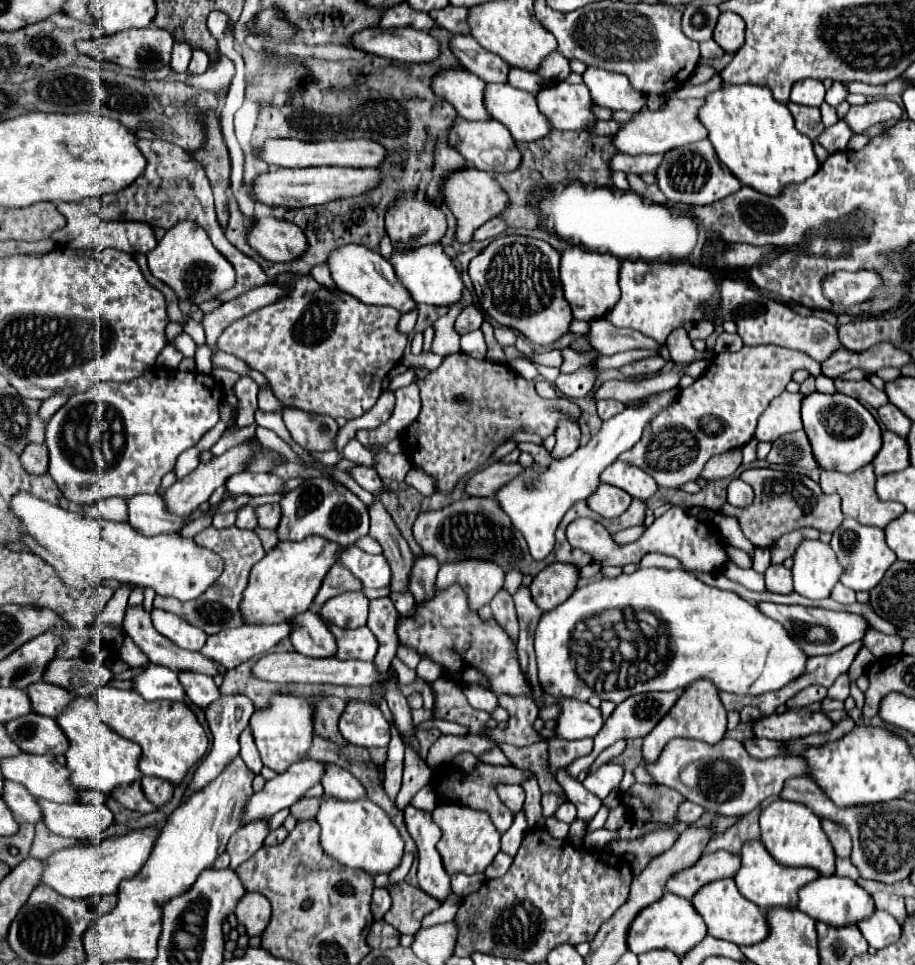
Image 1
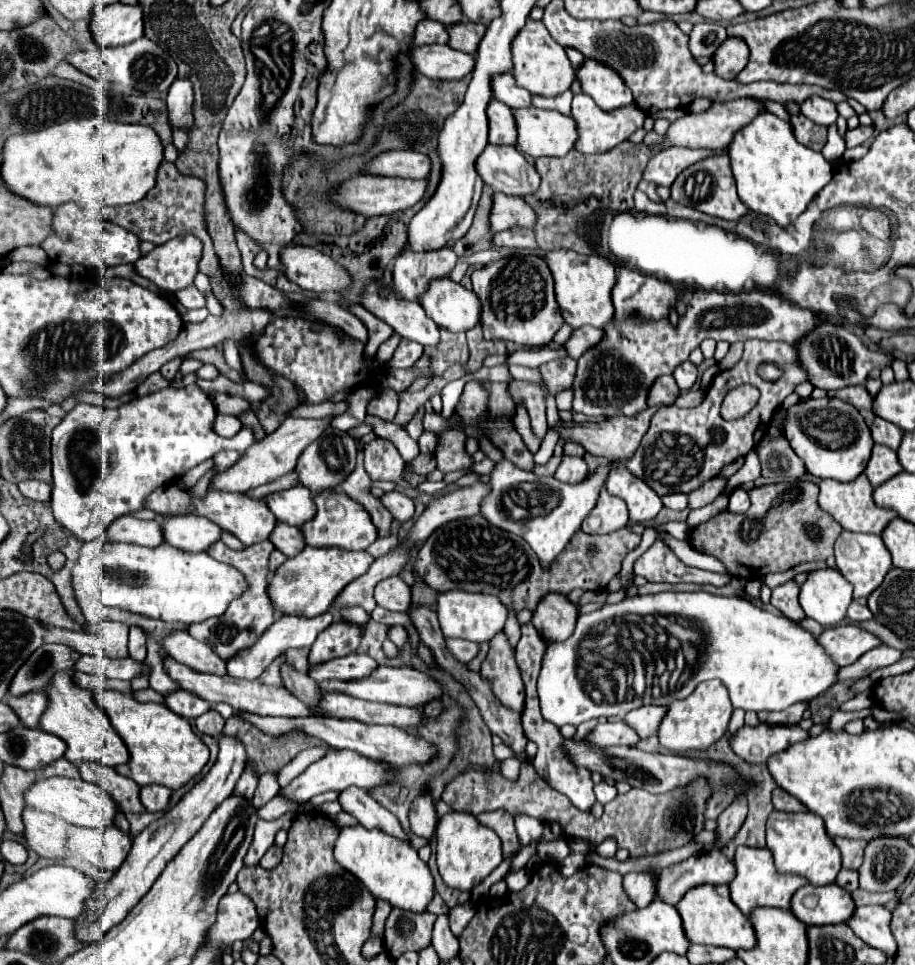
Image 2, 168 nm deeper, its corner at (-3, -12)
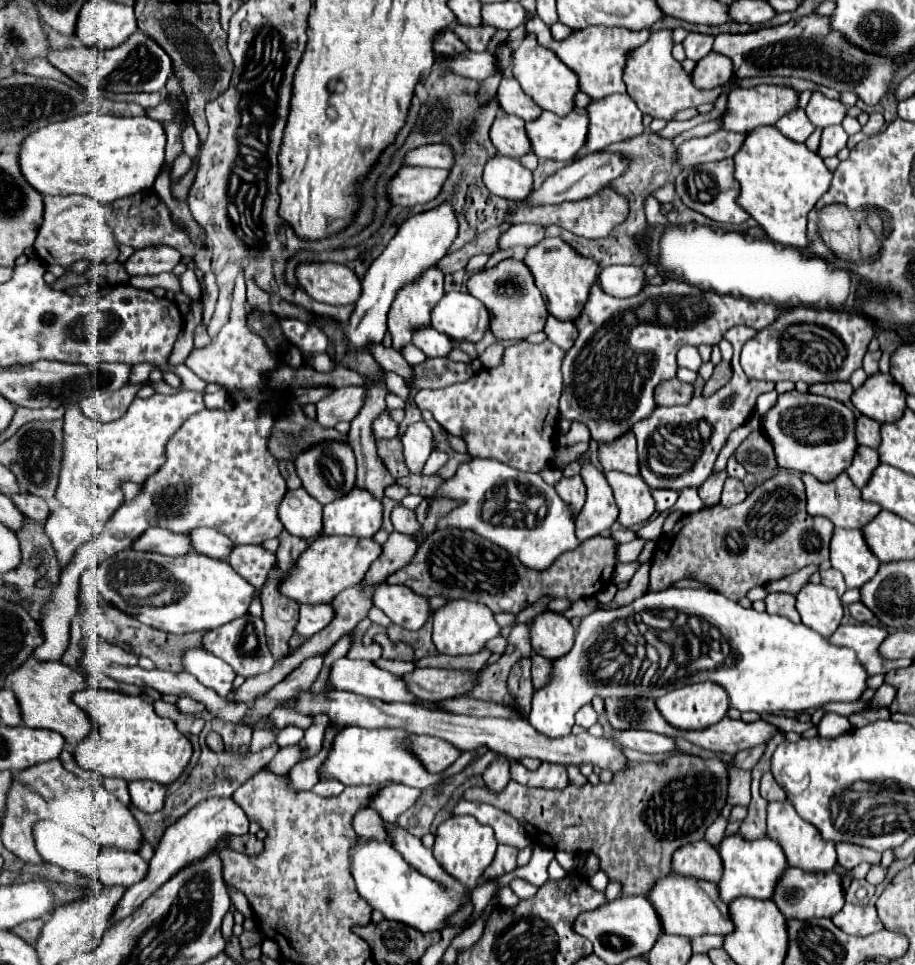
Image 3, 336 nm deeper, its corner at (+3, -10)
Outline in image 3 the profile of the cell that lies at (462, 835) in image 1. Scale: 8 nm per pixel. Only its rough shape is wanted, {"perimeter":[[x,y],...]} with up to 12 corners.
{"perimeter":[[474,816],[436,830],[434,856],[466,888],[476,888],[498,842]]}

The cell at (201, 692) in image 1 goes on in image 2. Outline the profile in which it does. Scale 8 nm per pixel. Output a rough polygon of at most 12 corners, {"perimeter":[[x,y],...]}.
{"perimeter":[[216,710],[198,716],[198,732],[220,736],[224,718]]}

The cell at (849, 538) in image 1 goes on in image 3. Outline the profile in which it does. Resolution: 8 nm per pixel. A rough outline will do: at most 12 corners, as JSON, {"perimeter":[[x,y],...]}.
{"perimeter":[[836,528],[830,562],[848,588],[860,588],[880,566],[862,532]]}

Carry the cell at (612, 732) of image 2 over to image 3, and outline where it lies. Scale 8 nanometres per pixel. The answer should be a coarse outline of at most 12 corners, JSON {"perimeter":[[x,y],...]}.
{"perimeter":[[614,732],[620,744],[646,754],[678,752],[674,738],[656,732]]}

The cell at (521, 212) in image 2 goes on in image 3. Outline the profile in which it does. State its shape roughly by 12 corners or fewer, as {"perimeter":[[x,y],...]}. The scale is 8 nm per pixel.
{"perimeter":[[612,188],[554,206],[516,202],[512,224],[558,224],[576,236],[606,238],[628,218]]}

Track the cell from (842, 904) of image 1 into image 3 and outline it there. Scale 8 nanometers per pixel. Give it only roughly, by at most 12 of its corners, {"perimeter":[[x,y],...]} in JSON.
{"perimeter":[[788,866],[772,902],[786,918],[830,918],[844,906],[834,872]]}

